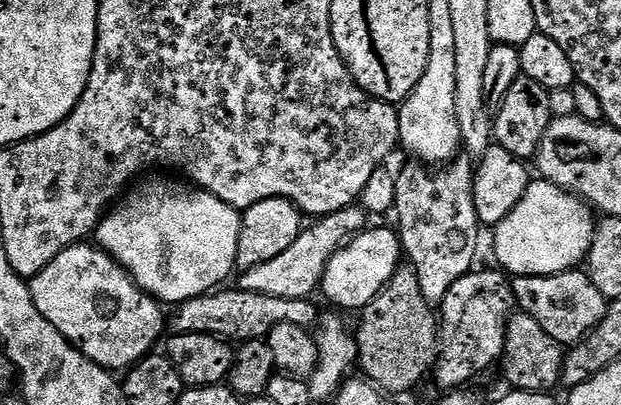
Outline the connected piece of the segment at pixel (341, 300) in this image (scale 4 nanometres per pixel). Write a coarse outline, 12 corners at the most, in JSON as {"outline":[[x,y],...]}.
{"outline":[[393,226],[359,231],[331,257],[321,294],[354,313],[399,271]]}

